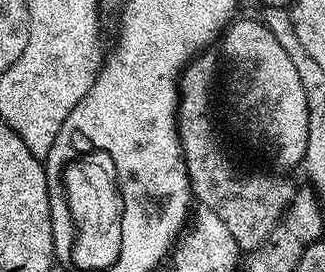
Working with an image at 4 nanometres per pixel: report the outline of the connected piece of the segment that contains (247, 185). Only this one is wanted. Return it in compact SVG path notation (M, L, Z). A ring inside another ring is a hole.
M201 52L196 55L195 58L192 59L191 62L188 63L187 66L184 67L183 74L180 75L179 87L180 87L180 104L176 111L176 128L180 132L180 147L182 148L182 152L184 153L184 163L186 164L186 172L188 173L188 179L190 180L190 184L192 185L192 197L195 199L197 203L201 206L205 206L206 208L210 208L210 212L215 212L218 215L218 220L222 220L222 224L226 224L226 229L230 231L230 236L234 236L234 240L238 245L240 245L241 251L251 252L253 250L257 250L259 246L266 240L266 236L270 236L270 232L274 232L274 228L278 224L278 220L281 216L284 215L284 209L288 207L292 203L292 197L294 195L294 186L291 186L290 183L287 182L284 177L279 173L276 174L259 174L256 170L239 170L238 167L235 166L234 163L228 159L228 154L226 151L220 147L220 142L216 139L216 126L212 123L212 94L208 89L212 86L212 77L216 74L216 62L218 66L218 58L212 55L212 52Z

